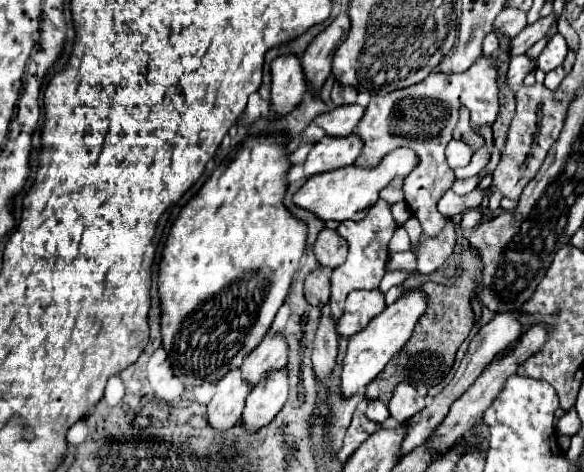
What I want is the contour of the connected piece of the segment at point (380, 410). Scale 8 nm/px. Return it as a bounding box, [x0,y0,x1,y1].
[367,400,389,424]

